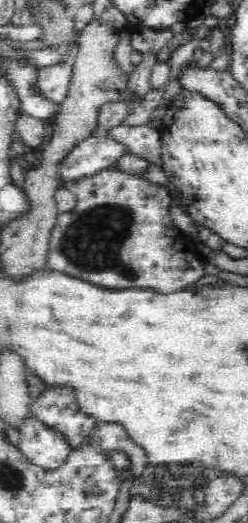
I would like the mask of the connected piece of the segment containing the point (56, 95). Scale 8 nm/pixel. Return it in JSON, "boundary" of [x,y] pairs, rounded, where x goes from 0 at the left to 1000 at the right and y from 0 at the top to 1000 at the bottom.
{"boundary":[[[198,124],[141,134],[125,170],[141,182],[218,201],[246,199],[270,184],[290,128],[262,124]]]}

